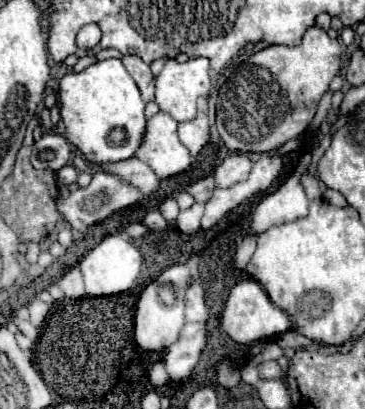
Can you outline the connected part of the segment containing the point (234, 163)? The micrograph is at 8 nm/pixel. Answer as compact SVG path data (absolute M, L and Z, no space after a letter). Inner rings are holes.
M233 153L223 159L223 163L215 169L215 185L217 187L231 187L235 183L241 183L247 179L249 171L253 167L253 161L245 153Z

